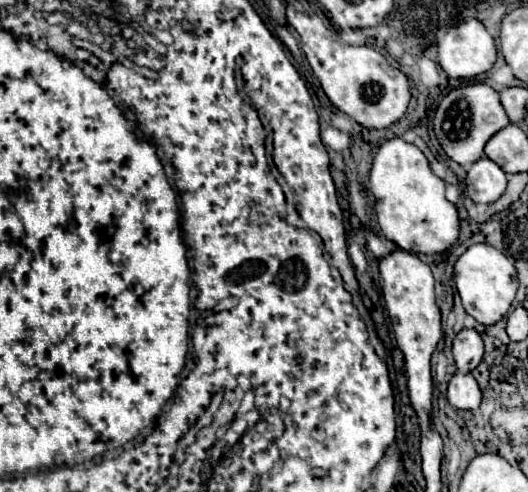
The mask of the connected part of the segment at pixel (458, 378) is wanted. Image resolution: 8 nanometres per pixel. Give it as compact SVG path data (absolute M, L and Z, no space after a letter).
M455 374L449 380L449 404L457 410L475 410L481 404L481 390L471 374Z

